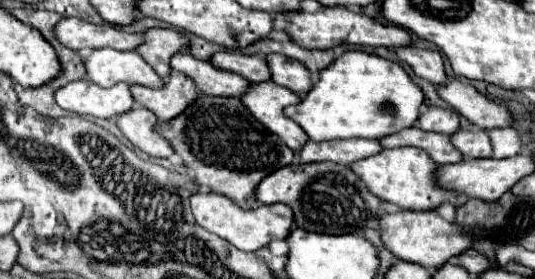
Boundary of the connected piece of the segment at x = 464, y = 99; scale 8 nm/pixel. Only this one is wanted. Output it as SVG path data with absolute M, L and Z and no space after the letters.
M458 79L438 85L436 93L450 107L454 107L460 115L464 115L470 123L478 125L480 129L496 129L496 127L512 125L512 115L504 105L490 103L472 85L466 85Z

